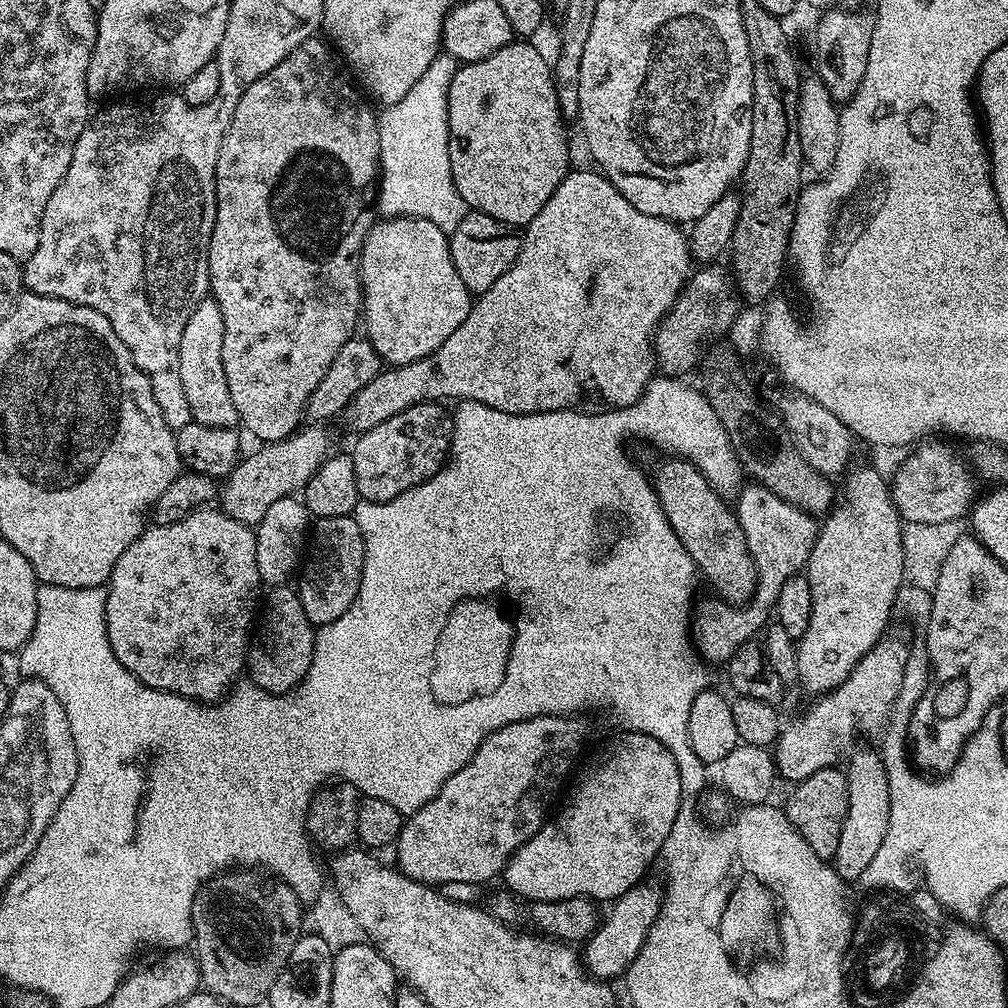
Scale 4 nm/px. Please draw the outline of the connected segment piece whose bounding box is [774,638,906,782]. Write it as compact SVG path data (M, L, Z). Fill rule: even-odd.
M881 639L857 662L844 684L839 684L833 692L815 697L793 724L783 725L780 739L774 745L776 771L783 779L785 776L791 782L799 782L818 770L839 765L839 760L845 759L848 743L859 732L872 736L889 723L904 684L906 651L898 641L888 639Z

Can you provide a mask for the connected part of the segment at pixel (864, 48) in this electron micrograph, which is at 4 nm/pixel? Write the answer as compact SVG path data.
M829 8L816 24L816 68L815 75L820 77L830 90L832 99L837 102L847 102L852 99L862 78L866 74L866 62L870 58L870 38L872 37L873 21L863 16L863 11L847 8Z

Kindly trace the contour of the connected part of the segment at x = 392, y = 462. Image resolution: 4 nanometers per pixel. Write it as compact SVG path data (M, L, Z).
M440 402L410 406L410 410L402 410L402 414L394 414L394 418L386 418L386 422L378 422L378 426L355 437L356 445L350 448L350 455L361 501L386 502L398 498L398 494L426 482L445 464L452 447L452 412L444 408L447 407Z

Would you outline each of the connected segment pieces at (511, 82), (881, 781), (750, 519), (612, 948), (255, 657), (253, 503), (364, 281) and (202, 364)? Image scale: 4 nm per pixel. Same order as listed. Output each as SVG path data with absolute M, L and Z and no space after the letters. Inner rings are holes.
M513 42L502 46L502 50L490 54L490 58L482 58L478 62L470 62L469 64L460 64L450 82L450 90L448 91L448 149L450 150L450 174L454 178L454 186L458 190L458 194L462 194L469 209L473 212L486 214L509 226L528 225L538 214L538 210L542 210L542 206L546 206L546 202L550 202L550 194L554 194L554 190L558 190L562 178L567 176L570 171L570 165L568 165L570 163L568 155L570 132L569 129L564 129L564 125L566 125L566 119L559 110L553 65L532 45L532 42Z
M875 749L858 751L849 757L847 764L847 817L843 820L834 867L841 880L851 882L867 873L870 862L881 849L889 825L890 802L883 757Z
M759 482L749 485L749 488L744 486L739 489L740 501L734 504L734 511L746 534L748 549L752 551L756 563L758 586L747 604L727 604L719 598L699 601L690 635L696 645L696 651L712 666L723 665L736 653L738 646L749 643L755 637L752 635L756 631L757 635L769 623L778 594L781 593L782 586L786 586L786 578L805 571L810 550L816 541L818 520L813 513L804 512L798 506L778 498L778 494L774 494Z
M648 883L636 884L626 894L617 898L609 907L612 909L609 910L608 917L605 920L603 917L596 931L588 937L582 948L582 963L589 976L605 982L615 981L615 976L616 979L623 977L638 956L638 950L642 950L642 942L646 940L650 926L660 913L662 899L661 889Z
M273 587L267 596L263 601L262 615L259 617L258 627L255 629L254 639L246 657L246 672L247 675L252 675L249 676L251 683L262 690L283 694L300 684L310 670L316 628L310 622L310 618L306 618L306 610L302 610L300 593L295 587Z
M301 427L299 431L284 440L261 443L257 452L252 452L249 456L247 453L237 463L236 469L223 481L222 511L230 514L238 522L257 526L274 502L303 493L310 478L324 465L324 461L333 451L332 440L324 429L327 427L308 427L312 428Z
M394 216L391 218L380 218L373 223L372 228L368 232L366 242L362 246L362 254L360 255L360 286L362 289L362 328L366 331L366 339L374 346L374 350L379 354L381 361L385 365L395 366L398 364L409 364L418 358L426 358L430 354L434 354L434 350L438 350L442 346L442 342L446 342L446 338L450 338L450 334L454 334L454 330L458 330L458 326L462 326L462 322L466 322L466 314L473 306L474 296L469 292L467 286L462 282L462 278L458 278L458 270L454 270L454 262L450 254L450 246L448 241L449 233L438 230L438 226L434 226L434 222L426 222L417 216Z
M206 298L198 302L194 314L186 322L186 330L182 330L182 342L178 350L178 370L182 370L182 390L186 394L186 402L190 402L190 414L193 421L211 428L236 428L240 424L238 410L234 410L234 402L230 398L230 386L226 386L226 370L222 370L222 310L218 310L218 302Z

